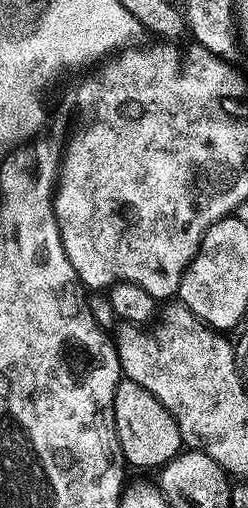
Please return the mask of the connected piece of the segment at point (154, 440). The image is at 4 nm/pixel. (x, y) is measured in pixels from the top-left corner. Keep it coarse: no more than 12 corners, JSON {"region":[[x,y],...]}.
{"region":[[139,382],[113,403],[126,465],[160,469],[183,445],[177,420]]}

